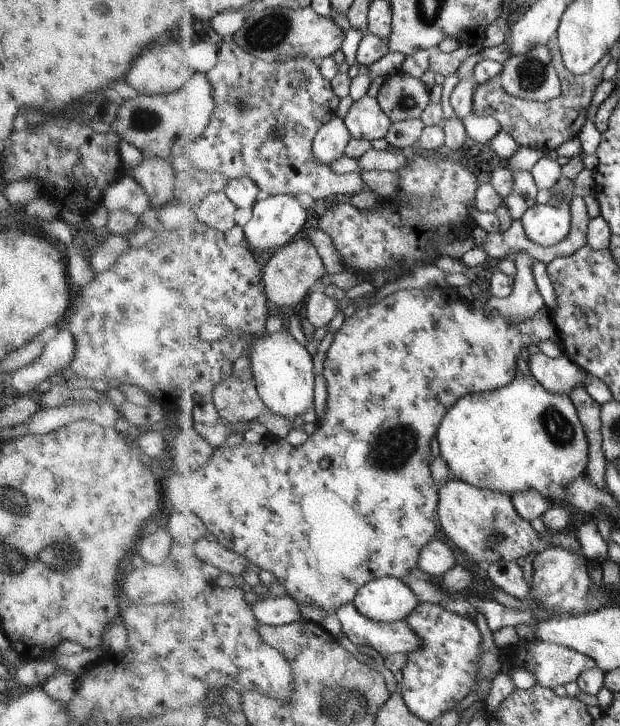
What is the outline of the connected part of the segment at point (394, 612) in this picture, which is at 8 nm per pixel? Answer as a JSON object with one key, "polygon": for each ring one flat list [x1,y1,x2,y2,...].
{"polygon":[[394,576,370,582,365,588,361,589,355,604,367,620,390,624,408,620,422,606,420,598,416,596,416,592,410,588,409,584]]}

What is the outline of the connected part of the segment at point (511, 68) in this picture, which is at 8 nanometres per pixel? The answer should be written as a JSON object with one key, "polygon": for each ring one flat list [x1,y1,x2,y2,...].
{"polygon":[[538,46,526,54,510,56,499,75,501,88,510,96,544,103,561,92,561,80,551,64,547,46]]}

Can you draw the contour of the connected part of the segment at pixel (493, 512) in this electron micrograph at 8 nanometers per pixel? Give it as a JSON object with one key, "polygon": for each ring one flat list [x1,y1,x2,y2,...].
{"polygon":[[455,477,444,482,438,490,438,497,438,524,441,525,442,532,470,561,479,565,485,566,500,559,517,561,532,552,543,552,550,546,560,546,581,553,581,544,572,530,546,530,546,534,540,536,529,521,522,520,513,505,512,497,506,493,473,487]]}

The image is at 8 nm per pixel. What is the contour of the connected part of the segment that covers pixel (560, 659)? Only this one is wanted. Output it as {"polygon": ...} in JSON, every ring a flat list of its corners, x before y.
{"polygon":[[542,641,517,643,508,646,503,649,502,656,506,659,508,667,522,668,522,670,530,672,536,680,536,685,550,689,554,689,558,685,565,686,568,683,576,682,582,672,597,667,592,657,564,646,558,646,558,644]]}

